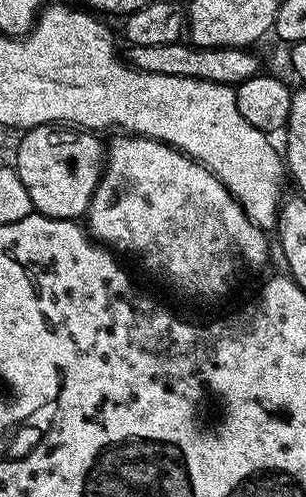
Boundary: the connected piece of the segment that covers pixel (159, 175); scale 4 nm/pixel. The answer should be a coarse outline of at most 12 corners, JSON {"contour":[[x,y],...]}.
{"contour":[[119,134],[85,217],[211,300],[264,229],[205,165]]}

